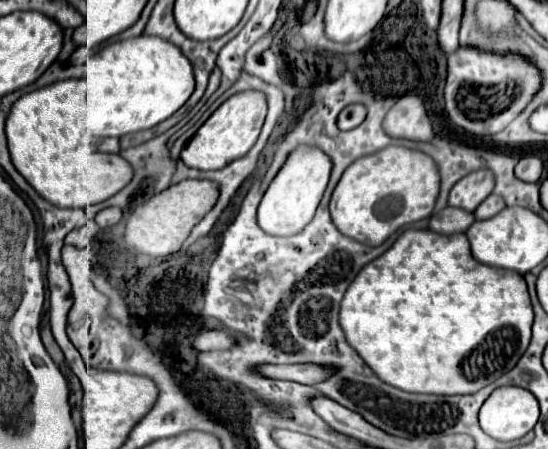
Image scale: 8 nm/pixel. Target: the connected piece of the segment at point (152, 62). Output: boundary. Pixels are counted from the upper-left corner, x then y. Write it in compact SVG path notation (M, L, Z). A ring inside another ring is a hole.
M136 36L108 44L84 64L84 122L92 136L126 136L154 128L170 118L194 90L192 64L166 40Z

